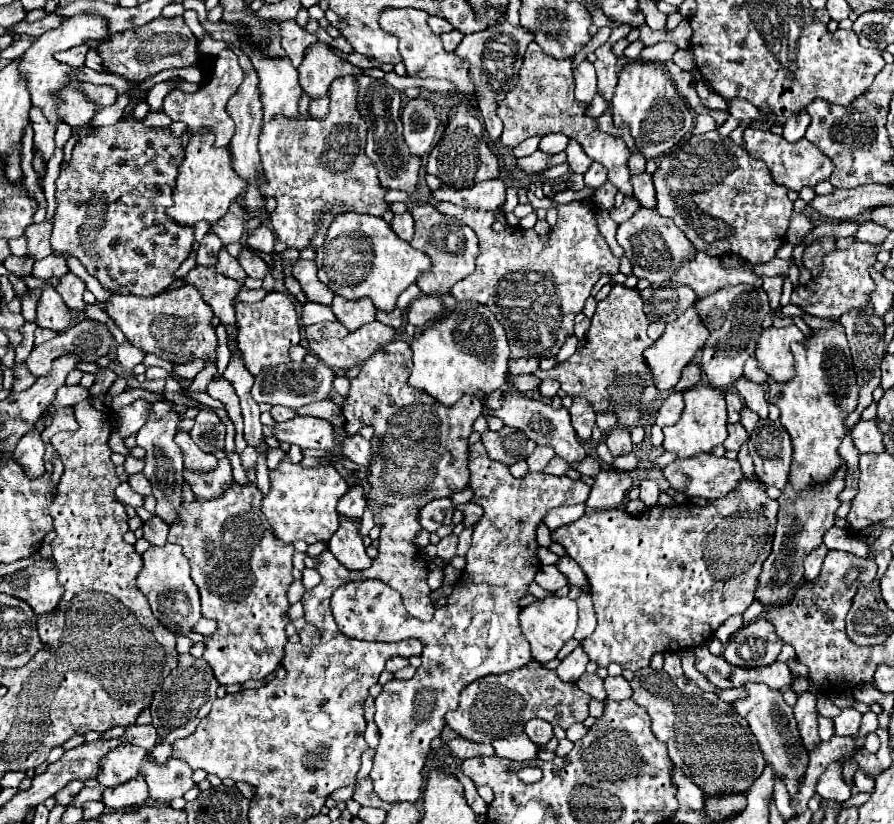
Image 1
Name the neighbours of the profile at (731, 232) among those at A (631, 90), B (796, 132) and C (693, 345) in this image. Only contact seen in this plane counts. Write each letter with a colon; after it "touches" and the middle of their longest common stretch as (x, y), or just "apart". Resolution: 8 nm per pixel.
A: touches (663, 154)
B: apart
C: apart

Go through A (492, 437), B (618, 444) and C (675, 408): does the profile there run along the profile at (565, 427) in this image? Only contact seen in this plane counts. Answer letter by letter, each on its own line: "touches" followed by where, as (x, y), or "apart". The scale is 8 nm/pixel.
A: touches (523, 432)
B: apart
C: apart

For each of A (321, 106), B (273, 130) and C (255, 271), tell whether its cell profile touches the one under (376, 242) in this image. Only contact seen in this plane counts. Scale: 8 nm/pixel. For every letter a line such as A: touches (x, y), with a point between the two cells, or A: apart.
A: apart
B: touches (360, 213)
C: apart

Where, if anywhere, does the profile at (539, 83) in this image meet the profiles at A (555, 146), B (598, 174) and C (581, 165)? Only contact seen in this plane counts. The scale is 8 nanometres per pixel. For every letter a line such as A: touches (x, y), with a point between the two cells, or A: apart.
A: touches (555, 132)
B: touches (604, 168)
C: touches (582, 148)

